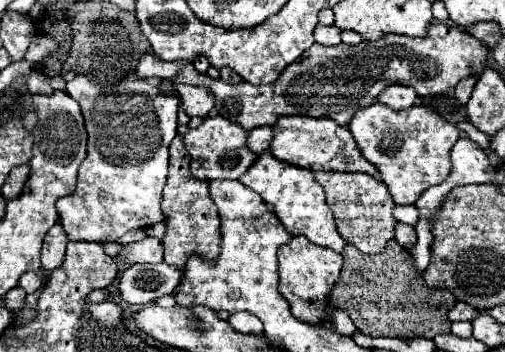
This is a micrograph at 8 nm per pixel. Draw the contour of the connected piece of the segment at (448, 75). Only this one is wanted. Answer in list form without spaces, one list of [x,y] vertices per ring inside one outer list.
[[[437,22],[437,24],[427,26],[427,36],[425,38],[383,34],[379,40],[367,40],[367,42],[361,42],[361,44],[355,44],[355,46],[337,44],[337,46],[325,48],[321,44],[313,44],[299,58],[299,62],[289,64],[279,74],[279,78],[273,84],[267,84],[267,86],[251,86],[249,82],[233,86],[233,84],[221,82],[221,80],[209,80],[209,76],[197,74],[193,64],[189,64],[189,62],[163,62],[163,60],[159,60],[157,56],[151,56],[151,54],[145,54],[139,60],[139,66],[137,66],[135,72],[141,78],[149,78],[149,76],[171,78],[171,74],[175,74],[175,78],[179,78],[179,82],[183,82],[183,84],[197,84],[197,86],[211,88],[219,114],[223,118],[231,120],[231,122],[241,124],[245,130],[253,130],[257,126],[275,126],[275,122],[281,116],[295,116],[295,114],[297,116],[311,116],[311,118],[331,118],[339,126],[347,126],[357,110],[371,106],[377,100],[379,92],[383,92],[385,88],[389,88],[393,84],[411,86],[417,92],[417,96],[443,94],[447,88],[453,88],[459,80],[483,70],[485,64],[487,64],[487,52],[489,52],[487,46],[483,46],[483,42],[473,38],[469,32],[465,32],[465,30],[457,28],[457,26],[447,26],[447,24]]]

